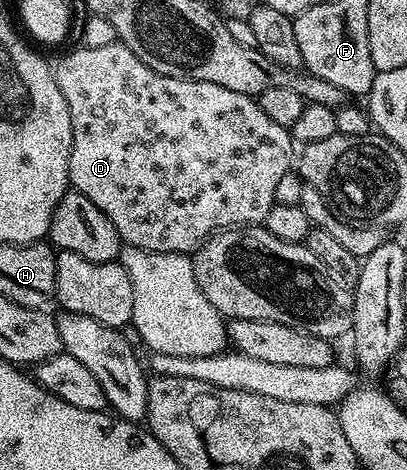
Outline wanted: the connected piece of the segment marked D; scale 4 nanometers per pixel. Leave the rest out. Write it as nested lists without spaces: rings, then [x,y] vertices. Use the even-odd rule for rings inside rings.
[[[116,42],[109,46],[101,46],[98,50],[92,48],[84,48],[82,46],[76,47],[76,52],[71,52],[68,56],[63,56],[59,61],[54,61],[53,71],[55,74],[55,81],[61,90],[61,94],[65,98],[65,102],[69,106],[69,118],[73,126],[73,142],[71,143],[71,153],[69,154],[69,170],[67,171],[69,177],[69,184],[76,192],[80,192],[89,203],[95,208],[107,215],[107,223],[112,228],[119,231],[119,239],[124,245],[133,248],[144,248],[147,252],[182,252],[184,254],[191,254],[196,251],[204,242],[211,239],[216,232],[224,230],[234,230],[244,226],[259,226],[262,225],[265,214],[269,214],[271,207],[275,205],[275,195],[277,194],[277,182],[281,182],[281,178],[285,178],[287,172],[292,171],[293,168],[293,152],[291,156],[291,148],[293,149],[293,141],[291,133],[286,128],[277,126],[277,122],[273,122],[271,118],[259,105],[258,99],[246,96],[245,94],[237,94],[231,90],[225,90],[221,86],[217,86],[211,82],[201,82],[200,80],[182,80],[181,78],[173,78],[172,76],[162,76],[157,74],[149,66],[145,66],[145,62],[141,62],[141,58],[137,58],[137,54],[133,54],[133,50],[129,50],[122,42]]]

